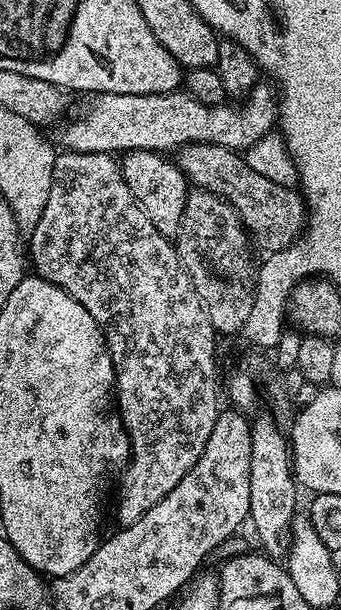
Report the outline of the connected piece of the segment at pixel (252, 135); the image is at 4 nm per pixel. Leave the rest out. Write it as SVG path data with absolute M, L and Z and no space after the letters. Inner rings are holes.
M258 83L254 86L240 106L235 103L203 105L203 101L195 101L195 97L191 97L183 89L168 91L162 95L93 93L78 109L77 116L66 125L65 132L61 135L60 146L64 150L79 153L173 153L188 143L205 143L244 151L274 130L278 122L279 97L276 90L270 84L267 85Z

